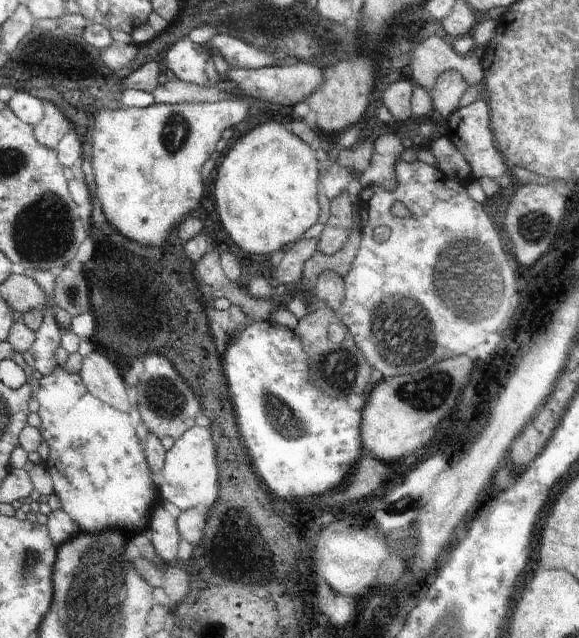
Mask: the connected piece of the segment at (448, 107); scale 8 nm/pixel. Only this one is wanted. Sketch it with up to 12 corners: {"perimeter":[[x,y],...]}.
{"perimeter":[[457,71],[437,76],[426,90],[433,114],[446,118],[467,89]]}

